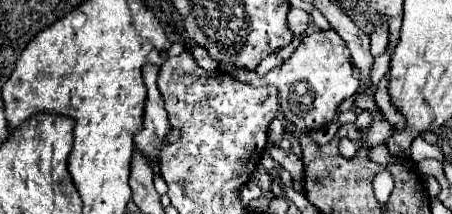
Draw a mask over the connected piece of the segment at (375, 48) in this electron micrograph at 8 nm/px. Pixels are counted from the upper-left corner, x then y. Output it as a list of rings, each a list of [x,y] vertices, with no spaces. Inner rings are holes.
[[[380,25],[374,33],[372,33],[372,43],[370,43],[370,53],[374,57],[382,55],[386,51],[386,45],[388,45],[388,27],[386,25]]]

